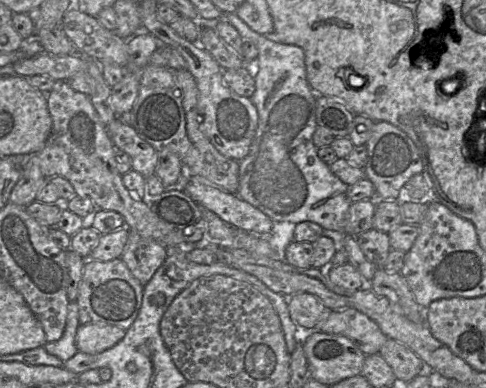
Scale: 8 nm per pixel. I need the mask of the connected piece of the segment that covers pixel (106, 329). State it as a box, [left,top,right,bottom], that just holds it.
[76,324,126,355]

